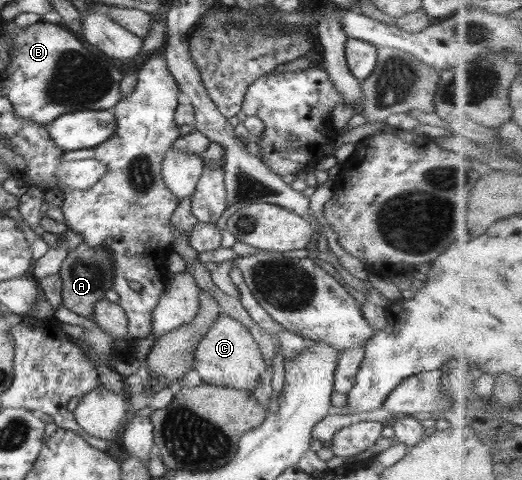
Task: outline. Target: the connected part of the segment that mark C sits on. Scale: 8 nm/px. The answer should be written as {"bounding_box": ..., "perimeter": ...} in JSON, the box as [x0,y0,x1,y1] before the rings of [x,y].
{"bounding_box":[192,314,265,394],"perimeter":[[[219,314],[195,346],[192,369],[197,371],[202,383],[208,386],[243,390],[250,394],[253,388],[257,388],[257,378],[265,372],[265,363],[250,332],[237,320]]]}

